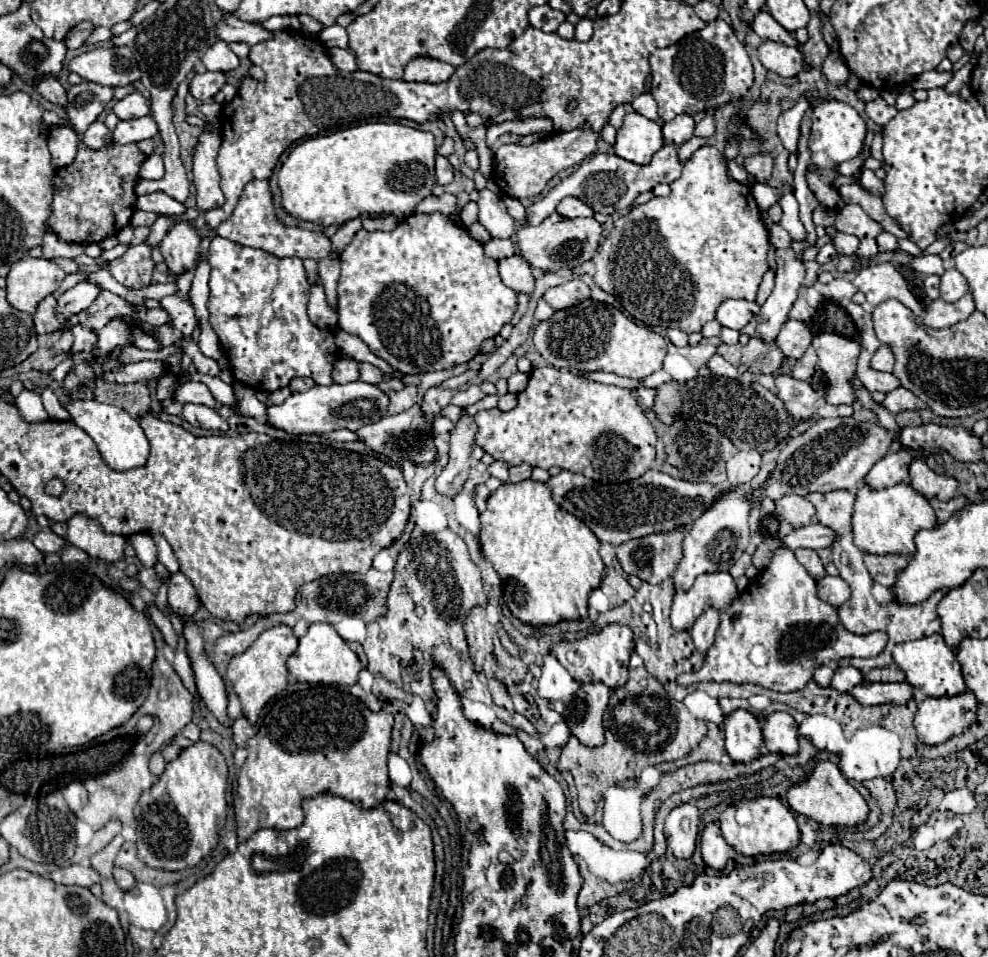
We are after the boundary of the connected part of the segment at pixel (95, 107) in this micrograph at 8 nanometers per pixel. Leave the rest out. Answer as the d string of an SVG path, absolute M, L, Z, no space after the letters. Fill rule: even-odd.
M82 82L68 88L68 124L76 134L84 134L86 128L98 118L104 106L112 100L112 88L94 82Z

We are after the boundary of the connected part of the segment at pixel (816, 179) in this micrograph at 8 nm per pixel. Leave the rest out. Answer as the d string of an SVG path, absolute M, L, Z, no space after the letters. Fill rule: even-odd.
M812 168L808 170L808 186L810 186L810 190L816 194L816 198L818 198L818 202L820 202L822 206L828 206L828 208L832 208L832 210L840 210L840 208L844 206L844 202L842 202L838 190L836 190L834 186L830 186L830 184L824 184L824 182L820 180L820 176L818 176Z

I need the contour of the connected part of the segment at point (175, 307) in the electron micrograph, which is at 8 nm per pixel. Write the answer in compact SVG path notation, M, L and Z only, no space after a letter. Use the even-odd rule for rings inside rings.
M188 270L186 274L180 276L180 282L178 282L178 294L174 296L164 296L160 300L160 306L164 310L170 312L172 316L172 322L174 326L186 336L190 338L192 330L196 328L196 316L194 316L194 308L188 300L188 290L190 290L190 284L192 284L192 276L194 276L194 270Z

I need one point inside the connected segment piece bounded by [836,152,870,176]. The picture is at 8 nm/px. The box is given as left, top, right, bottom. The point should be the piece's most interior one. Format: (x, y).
(848, 168)

